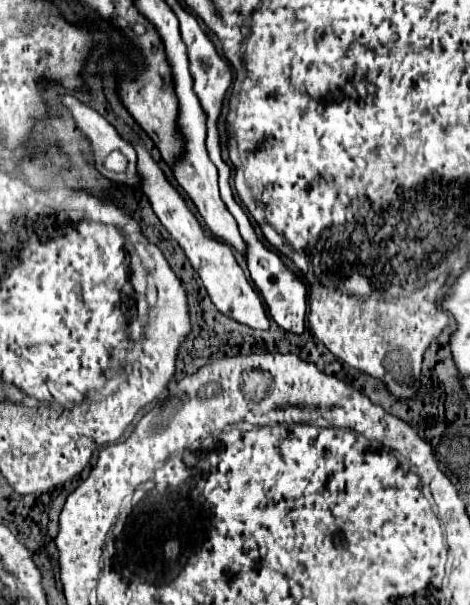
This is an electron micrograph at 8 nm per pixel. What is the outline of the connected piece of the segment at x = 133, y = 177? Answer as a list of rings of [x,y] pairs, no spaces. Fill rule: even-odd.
[[[65,96],[63,104],[71,110],[77,128],[89,138],[91,142],[91,152],[95,158],[95,166],[97,170],[107,176],[109,180],[117,182],[117,184],[127,184],[127,186],[141,186],[141,176],[137,172],[137,152],[133,148],[133,144],[129,144],[127,140],[123,140],[117,130],[95,110],[91,110],[89,106],[81,104],[77,98],[73,96]],[[119,150],[121,154],[127,156],[129,160],[129,168],[125,174],[117,174],[113,170],[107,170],[103,166],[103,160],[113,152]]]

